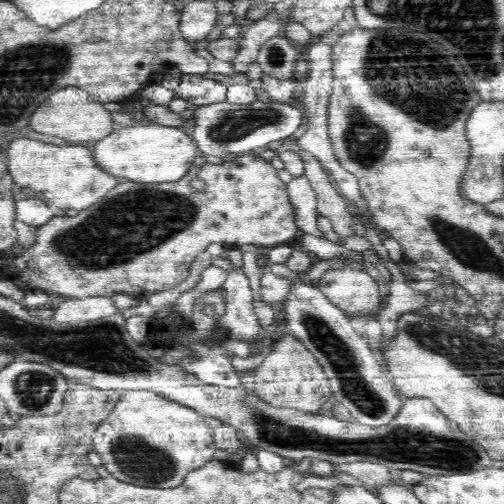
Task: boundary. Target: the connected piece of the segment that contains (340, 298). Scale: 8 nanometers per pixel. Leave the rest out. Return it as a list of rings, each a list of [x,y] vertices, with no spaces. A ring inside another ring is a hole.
[[[350,258],[346,260],[354,268],[328,270],[315,286],[326,294],[325,298],[332,305],[338,306],[344,316],[356,318],[376,314],[382,302],[376,279],[362,270],[360,262],[352,262]]]

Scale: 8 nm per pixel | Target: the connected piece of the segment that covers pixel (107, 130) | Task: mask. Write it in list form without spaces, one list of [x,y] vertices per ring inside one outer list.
[[[66,85],[48,95],[44,102],[35,108],[29,126],[36,132],[57,136],[67,142],[96,142],[119,128],[110,114],[110,111],[104,109],[103,103],[94,101],[84,89],[76,85]]]

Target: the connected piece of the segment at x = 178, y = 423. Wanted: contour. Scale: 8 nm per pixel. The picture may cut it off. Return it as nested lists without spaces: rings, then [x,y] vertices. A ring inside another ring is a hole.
[[[128,390],[116,404],[114,412],[108,415],[95,430],[93,447],[100,455],[101,465],[118,480],[144,487],[174,488],[188,472],[203,467],[214,459],[216,445],[212,431],[203,417],[189,406],[172,402],[152,390]]]

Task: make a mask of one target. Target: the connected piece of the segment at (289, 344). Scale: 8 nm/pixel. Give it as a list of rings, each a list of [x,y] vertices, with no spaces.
[[[290,332],[282,335],[271,348],[271,353],[265,357],[260,366],[255,368],[254,389],[256,396],[278,408],[290,408],[307,413],[317,413],[320,407],[328,401],[332,400],[332,389],[326,378],[326,373],[322,370],[320,363],[316,361],[316,357],[308,350],[300,340],[296,339]]]

